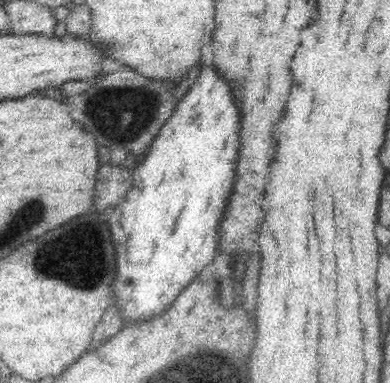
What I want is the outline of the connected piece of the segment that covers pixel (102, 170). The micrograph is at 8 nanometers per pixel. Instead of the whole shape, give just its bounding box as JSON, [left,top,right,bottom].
[93,163,132,209]

